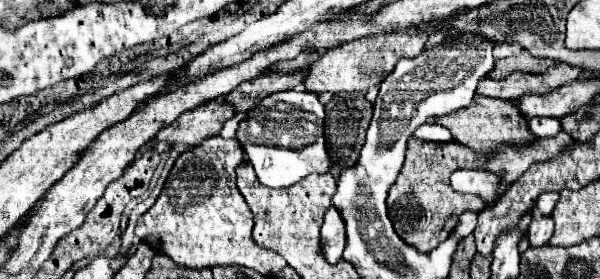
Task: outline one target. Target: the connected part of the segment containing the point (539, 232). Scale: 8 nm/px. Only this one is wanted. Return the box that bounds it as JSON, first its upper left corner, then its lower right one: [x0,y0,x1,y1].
[528,216,554,248]

